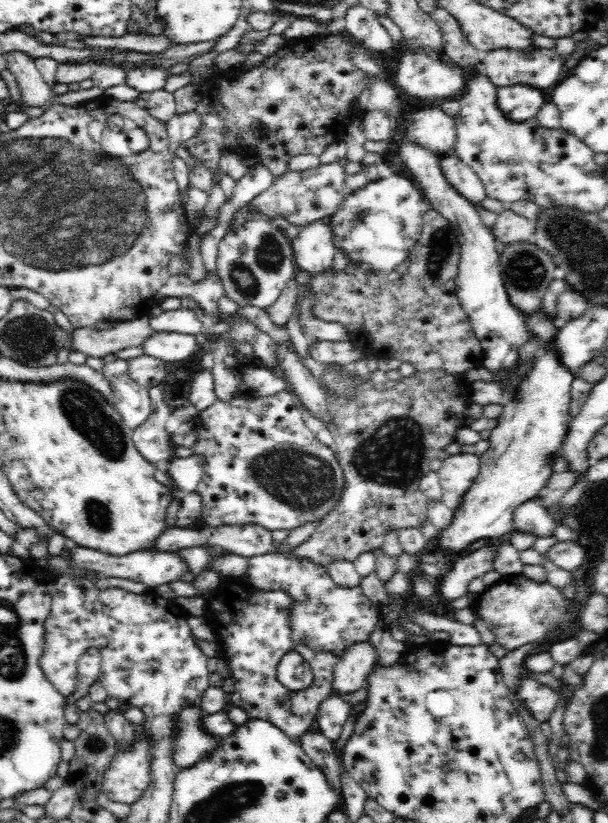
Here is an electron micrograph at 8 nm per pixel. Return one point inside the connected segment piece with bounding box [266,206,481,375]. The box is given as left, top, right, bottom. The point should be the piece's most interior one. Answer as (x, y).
(412, 314)

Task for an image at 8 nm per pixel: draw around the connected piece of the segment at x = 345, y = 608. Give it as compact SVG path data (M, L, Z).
M266 553L249 558L246 573L251 584L262 591L287 592L295 605L291 610L291 635L296 643L312 649L330 651L340 656L358 642L369 640L376 624L381 622L381 611L362 593L360 587L344 588L336 585L327 568L312 561L302 561L290 553Z

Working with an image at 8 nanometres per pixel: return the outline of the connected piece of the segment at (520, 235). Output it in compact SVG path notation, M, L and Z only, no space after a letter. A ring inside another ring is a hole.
M506 209L498 213L495 223L490 227L494 239L506 245L534 243L536 218L524 218Z

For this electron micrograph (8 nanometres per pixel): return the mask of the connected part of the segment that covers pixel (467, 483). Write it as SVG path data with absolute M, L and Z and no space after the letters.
M470 453L449 455L437 471L442 487L442 502L450 509L456 509L463 494L472 486L480 472L480 457Z

